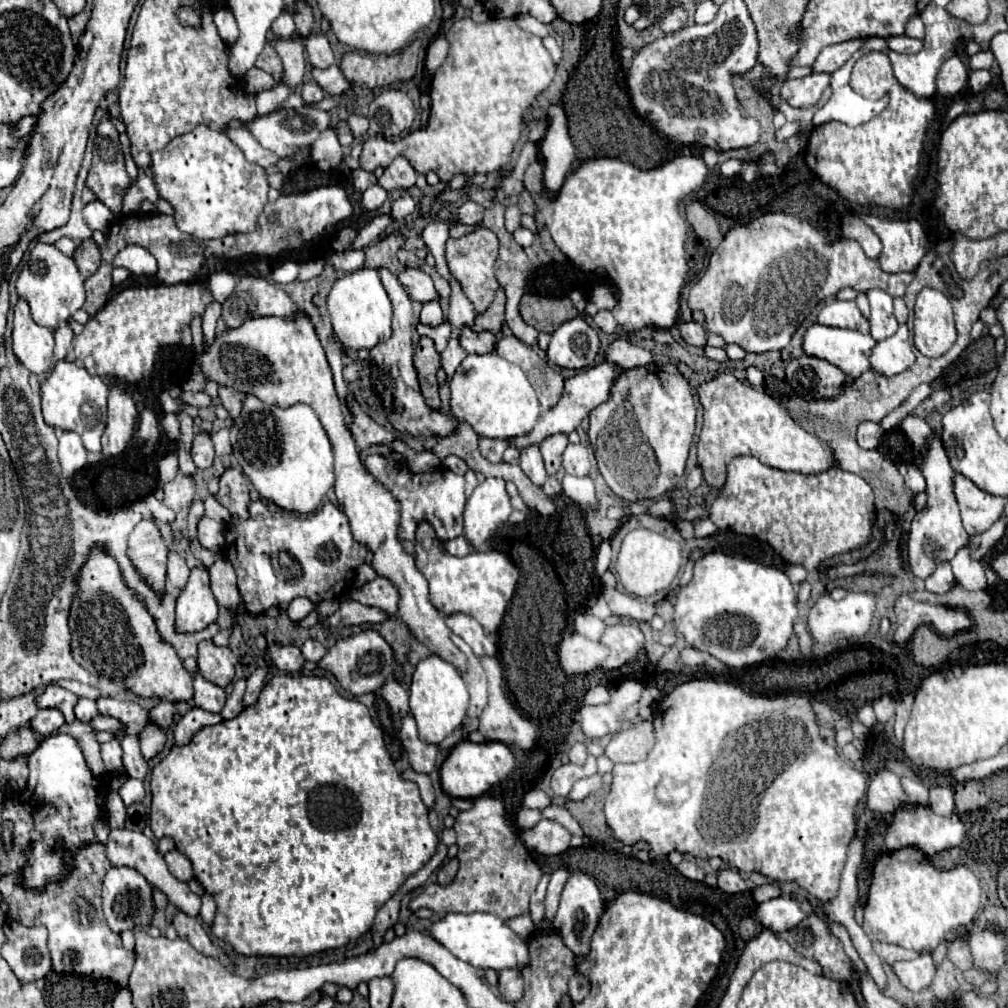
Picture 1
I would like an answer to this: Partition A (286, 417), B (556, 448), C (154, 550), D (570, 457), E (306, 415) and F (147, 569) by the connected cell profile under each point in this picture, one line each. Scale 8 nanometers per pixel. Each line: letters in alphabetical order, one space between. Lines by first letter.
A E
B
C F
D

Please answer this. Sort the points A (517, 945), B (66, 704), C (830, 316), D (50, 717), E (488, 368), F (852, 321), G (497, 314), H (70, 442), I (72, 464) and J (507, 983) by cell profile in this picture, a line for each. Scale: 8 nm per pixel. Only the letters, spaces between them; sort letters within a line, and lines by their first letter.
A
B
C F
D
E
G
H I
J

